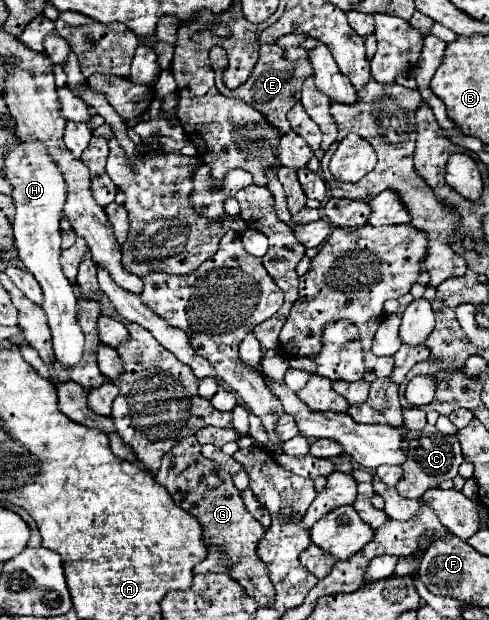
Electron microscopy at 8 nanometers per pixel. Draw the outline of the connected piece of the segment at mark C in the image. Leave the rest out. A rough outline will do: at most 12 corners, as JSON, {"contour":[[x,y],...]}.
{"contour":[[406,430],[398,494],[420,498],[464,462],[458,438]]}

